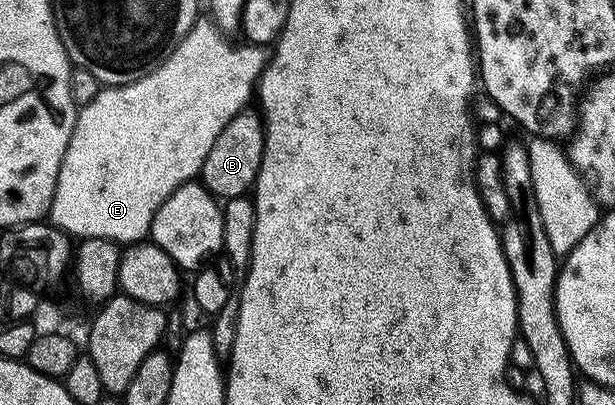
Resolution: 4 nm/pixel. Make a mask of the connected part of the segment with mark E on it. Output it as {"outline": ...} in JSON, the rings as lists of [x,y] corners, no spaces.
{"outline":[[[198,26],[192,33],[188,35],[187,38],[181,42],[178,46],[178,50],[174,50],[174,54],[164,65],[161,66],[154,74],[150,74],[146,78],[142,78],[138,82],[133,84],[127,84],[121,88],[104,88],[98,94],[98,98],[94,98],[94,102],[90,102],[90,106],[85,108],[80,108],[78,115],[76,117],[76,125],[74,126],[74,138],[70,138],[70,150],[66,150],[66,162],[62,162],[62,174],[58,174],[58,190],[54,194],[54,202],[52,203],[52,210],[50,213],[50,220],[53,220],[55,227],[59,231],[63,232],[65,236],[69,238],[75,238],[77,241],[82,240],[93,240],[94,238],[102,238],[103,240],[113,240],[115,244],[121,246],[131,246],[133,244],[139,244],[141,242],[147,241],[151,234],[151,226],[154,222],[155,215],[158,214],[159,210],[162,208],[163,204],[166,203],[168,199],[176,191],[179,190],[184,184],[188,184],[195,181],[197,177],[203,173],[204,163],[206,158],[210,158],[210,150],[214,150],[214,142],[218,142],[218,137],[222,135],[222,130],[226,130],[226,126],[230,126],[232,121],[232,116],[230,112],[226,109],[220,108],[220,39],[222,39],[222,33],[219,28],[215,26],[209,26],[209,28],[204,28],[204,26]]]}

